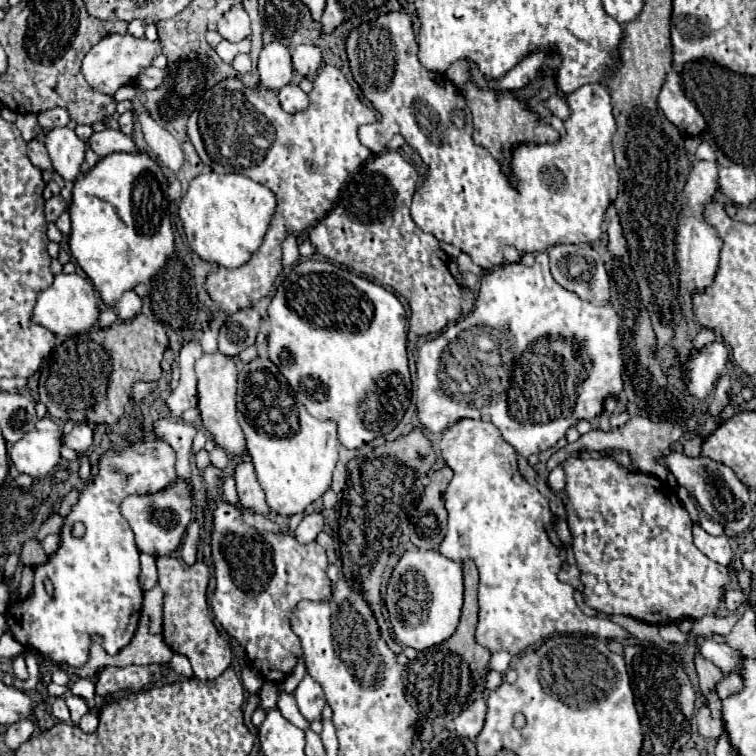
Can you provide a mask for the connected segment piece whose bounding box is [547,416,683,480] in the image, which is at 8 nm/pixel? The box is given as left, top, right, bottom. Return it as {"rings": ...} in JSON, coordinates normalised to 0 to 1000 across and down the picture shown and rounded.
{"rings":[[[840,550],[835,553],[827,563],[821,566],[813,566],[813,569],[806,569],[806,571],[798,571],[798,569],[782,569],[776,574],[771,574],[763,585],[758,587],[750,587],[747,593],[737,595],[726,608],[724,608],[724,622],[731,622],[734,616],[739,616],[745,608],[750,608],[753,603],[758,601],[766,601],[766,598],[776,598],[776,595],[790,595],[790,598],[808,598],[808,595],[829,595],[832,603],[835,603],[835,611],[837,616],[851,624],[851,627],[861,627],[861,630],[869,630],[874,635],[882,632],[882,622],[880,616],[869,614],[866,606],[872,603],[880,603],[890,585],[898,582],[898,577],[903,574],[901,563],[898,561],[890,561],[890,558],[874,558],[874,561],[866,561],[861,558],[858,553],[851,553],[851,550]]]}

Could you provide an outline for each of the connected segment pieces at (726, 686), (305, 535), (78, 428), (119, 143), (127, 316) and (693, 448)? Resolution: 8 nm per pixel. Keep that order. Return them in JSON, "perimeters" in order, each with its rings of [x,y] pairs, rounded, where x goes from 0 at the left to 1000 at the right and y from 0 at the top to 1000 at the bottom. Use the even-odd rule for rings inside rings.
{"perimeters":[[[[962,892],[959,899],[948,905],[948,918],[951,918],[951,923],[956,926],[956,923],[962,923],[962,921],[967,921],[967,918],[980,915],[980,910],[983,910],[983,899],[980,899],[975,892]]],[[[417,677],[417,680],[406,680],[398,690],[396,690],[396,696],[393,696],[393,701],[390,701],[390,714],[396,717],[396,720],[409,720],[409,717],[414,717],[417,712],[419,712],[419,706],[427,701],[427,693],[430,693],[430,685],[427,685],[427,680],[425,677]]],[[[115,558],[99,561],[97,569],[94,569],[94,574],[89,574],[89,579],[86,579],[86,590],[97,593],[104,601],[115,598],[115,593],[120,590],[120,585],[123,585],[123,566]]],[[[139,169],[134,175],[126,175],[120,180],[118,193],[123,196],[123,201],[128,201],[131,209],[149,204],[149,201],[181,201],[173,180],[165,180],[157,172],[149,172],[149,169]]],[[[165,386],[163,394],[152,402],[152,413],[160,423],[173,423],[187,413],[187,394],[179,386]]],[[[911,577],[906,585],[903,585],[903,598],[909,603],[922,603],[927,598],[927,587],[930,587],[930,579],[927,577]]]]}

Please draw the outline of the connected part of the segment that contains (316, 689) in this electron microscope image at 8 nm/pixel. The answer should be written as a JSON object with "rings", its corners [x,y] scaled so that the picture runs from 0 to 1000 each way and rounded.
{"rings":[[[409,892],[390,910],[390,923],[393,923],[396,942],[401,944],[401,950],[406,955],[425,952],[425,939],[430,934],[430,921],[425,915],[425,907]]]}

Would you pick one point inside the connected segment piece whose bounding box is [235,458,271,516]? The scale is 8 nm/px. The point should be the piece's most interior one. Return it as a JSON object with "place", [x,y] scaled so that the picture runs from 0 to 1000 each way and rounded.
{"place":[332,656]}

